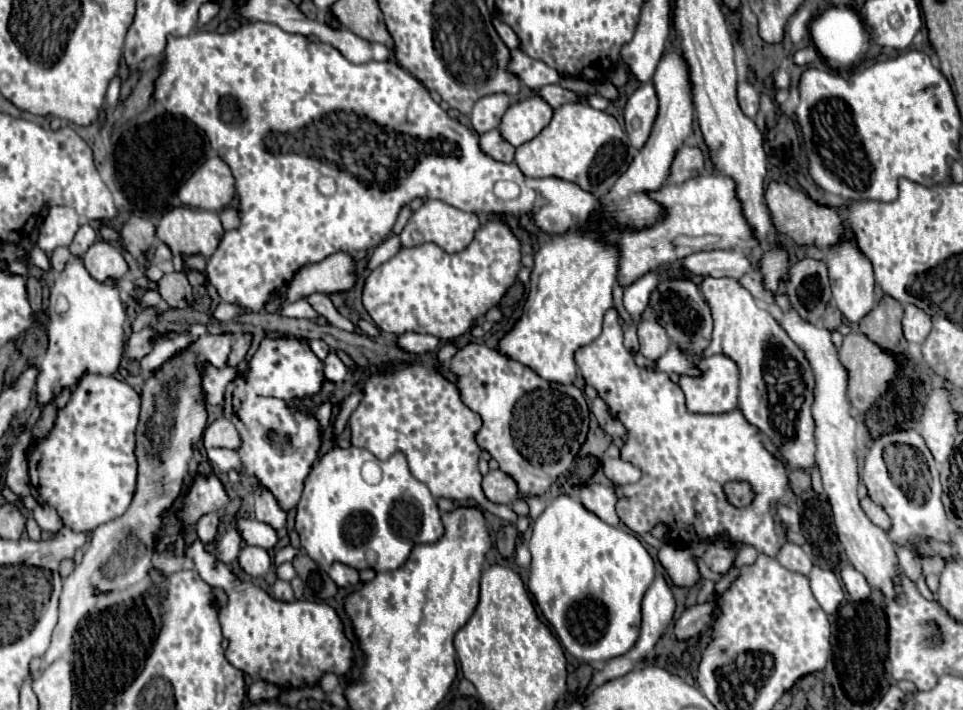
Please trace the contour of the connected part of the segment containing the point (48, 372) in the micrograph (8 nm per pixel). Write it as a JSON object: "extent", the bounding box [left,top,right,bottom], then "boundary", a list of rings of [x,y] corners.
{"extent":[37,259,127,407],"boundary":[[[73,259],[65,265],[63,273],[51,287],[49,295],[49,349],[39,363],[37,379],[37,403],[45,407],[65,387],[77,385],[87,373],[93,375],[115,375],[123,357],[125,345],[125,323],[127,315],[121,305],[121,287],[103,285],[95,281],[81,259]]]}

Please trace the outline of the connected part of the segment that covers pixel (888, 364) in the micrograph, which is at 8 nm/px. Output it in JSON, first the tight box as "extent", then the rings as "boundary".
{"extent":[839,333,899,411],"boundary":[[[849,333],[843,339],[843,345],[839,349],[839,359],[841,359],[841,365],[849,371],[847,395],[849,395],[849,401],[853,405],[853,409],[857,409],[857,411],[867,411],[871,407],[871,403],[879,395],[885,393],[887,381],[891,381],[899,371],[897,357],[887,353],[887,351],[883,351],[875,343],[871,343],[863,333]]]}

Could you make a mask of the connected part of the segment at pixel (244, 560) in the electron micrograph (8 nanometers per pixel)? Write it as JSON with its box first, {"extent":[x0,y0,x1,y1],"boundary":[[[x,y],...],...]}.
{"extent":[239,547,271,579],"boundary":[[[243,547],[239,551],[239,567],[253,579],[265,575],[271,567],[271,557],[263,547]]]}

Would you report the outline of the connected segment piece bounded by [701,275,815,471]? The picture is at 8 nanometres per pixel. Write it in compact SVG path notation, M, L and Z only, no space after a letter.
M705 275L701 291L715 321L713 339L705 349L705 355L723 353L739 365L739 409L745 419L757 425L761 433L779 447L781 457L791 469L805 467L811 471L815 463L815 423L811 415L815 379L805 353L789 339L777 319L763 309L745 287L741 287L739 279Z

